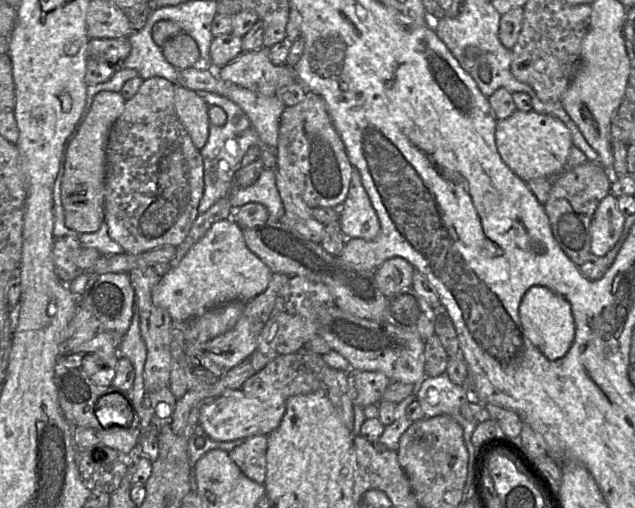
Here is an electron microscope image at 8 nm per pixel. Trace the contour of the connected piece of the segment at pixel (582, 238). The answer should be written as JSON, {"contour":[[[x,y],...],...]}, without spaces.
{"contour":[[[588,161],[553,181],[547,202],[543,205],[552,233],[561,249],[578,267],[591,254],[591,221],[600,201],[610,194],[612,171],[597,162]]]}

